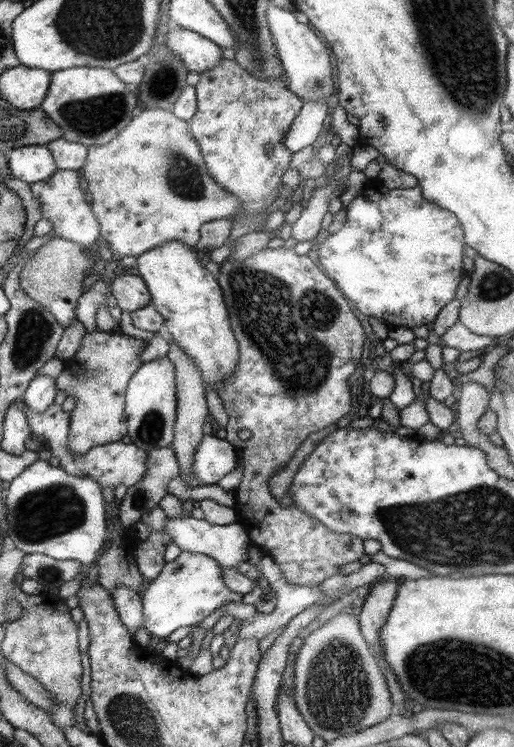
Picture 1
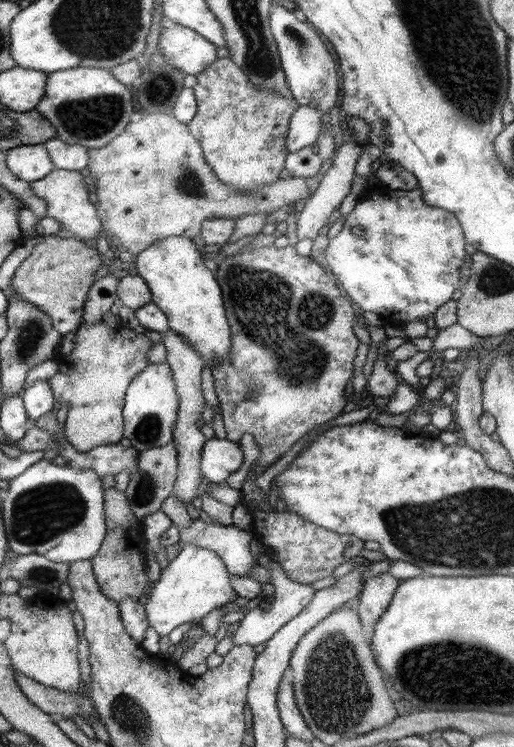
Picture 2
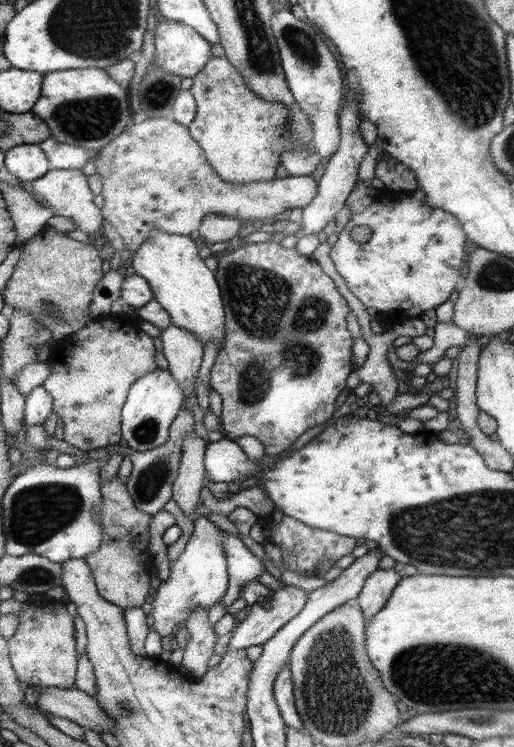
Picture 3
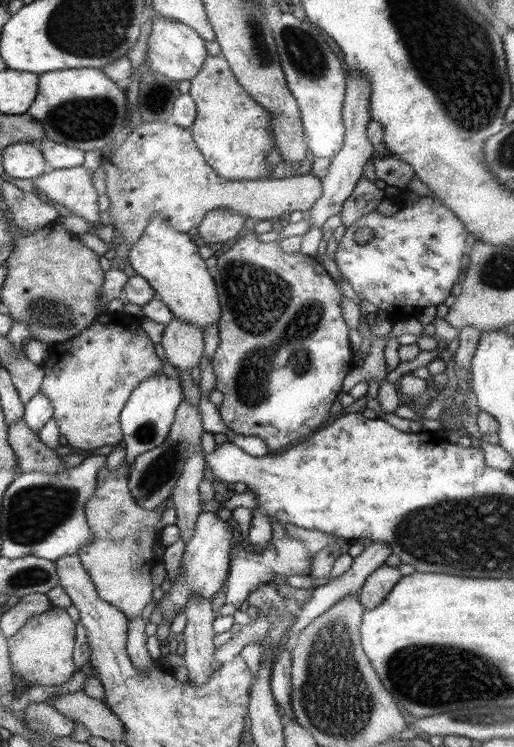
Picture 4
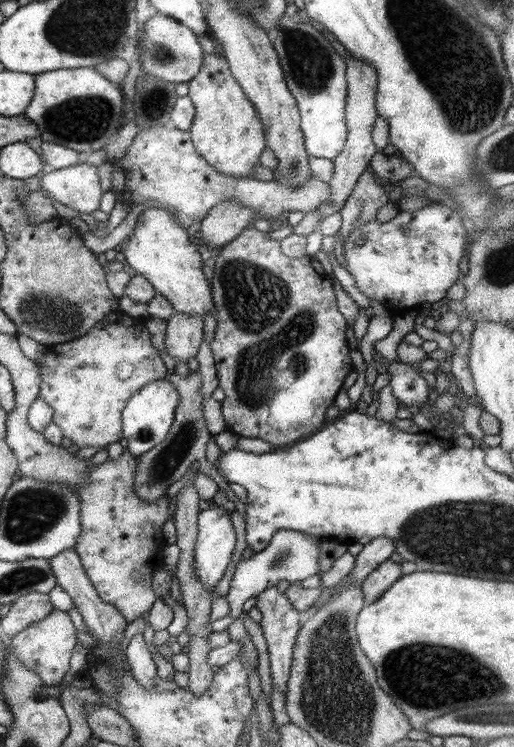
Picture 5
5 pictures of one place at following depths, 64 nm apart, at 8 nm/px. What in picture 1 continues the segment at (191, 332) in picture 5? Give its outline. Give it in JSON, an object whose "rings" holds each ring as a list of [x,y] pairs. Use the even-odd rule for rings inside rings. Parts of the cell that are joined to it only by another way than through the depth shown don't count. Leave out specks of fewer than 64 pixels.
{"rings":[[[169,342],[168,354],[166,355],[169,361],[174,365],[175,371],[175,393],[176,393],[176,418],[173,426],[173,438],[170,444],[170,450],[175,456],[179,466],[179,479],[183,481],[183,485],[188,486],[190,480],[194,480],[192,463],[193,454],[196,452],[197,444],[201,441],[204,435],[201,431],[201,425],[206,420],[207,402],[205,399],[205,391],[200,380],[201,372],[192,364],[192,359],[180,352],[176,348],[176,344]]]}

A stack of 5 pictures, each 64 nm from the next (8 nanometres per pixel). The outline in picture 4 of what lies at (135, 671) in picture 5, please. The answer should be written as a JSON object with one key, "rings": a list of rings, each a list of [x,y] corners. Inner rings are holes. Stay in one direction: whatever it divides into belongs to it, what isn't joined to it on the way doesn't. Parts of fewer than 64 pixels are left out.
{"rings":[[[135,615],[129,617],[127,623],[127,632],[126,632],[126,644],[125,650],[133,667],[141,673],[147,673],[149,667],[153,665],[154,660],[149,658],[147,654],[147,649],[145,648],[145,641],[147,640],[147,634],[143,629],[145,624],[141,619],[141,615]]]}

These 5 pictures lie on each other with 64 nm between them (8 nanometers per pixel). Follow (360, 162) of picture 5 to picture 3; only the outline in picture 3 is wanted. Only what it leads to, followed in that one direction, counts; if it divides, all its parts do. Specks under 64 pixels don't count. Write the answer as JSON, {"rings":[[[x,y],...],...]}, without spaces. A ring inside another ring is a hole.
{"rings":[[[348,88],[342,108],[343,111],[338,116],[340,130],[339,147],[337,147],[335,153],[327,159],[327,165],[317,184],[315,197],[311,199],[311,202],[307,204],[306,207],[302,208],[301,220],[298,222],[301,229],[294,233],[298,239],[301,238],[301,236],[305,236],[305,234],[318,233],[320,230],[323,230],[325,224],[332,220],[335,214],[343,208],[345,199],[359,181],[357,179],[359,163],[363,156],[365,156],[365,152],[367,152],[369,146],[363,142],[360,135],[359,122],[363,118],[358,112],[357,97],[359,96],[353,94],[353,90],[349,90]],[[353,99],[355,99],[355,102],[353,102]]]}

